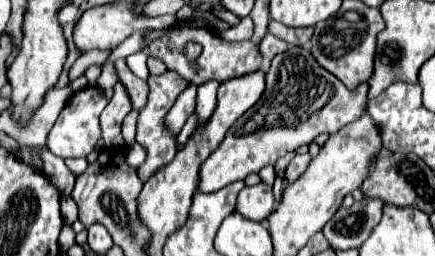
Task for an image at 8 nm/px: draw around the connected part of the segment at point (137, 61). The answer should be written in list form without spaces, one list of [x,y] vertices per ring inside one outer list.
[[[140,50],[140,52],[136,52],[136,54],[130,54],[128,58],[126,58],[126,64],[128,64],[128,68],[134,72],[134,74],[138,74],[140,78],[148,78],[148,68],[146,68],[146,58],[148,58],[148,52],[146,50]]]

